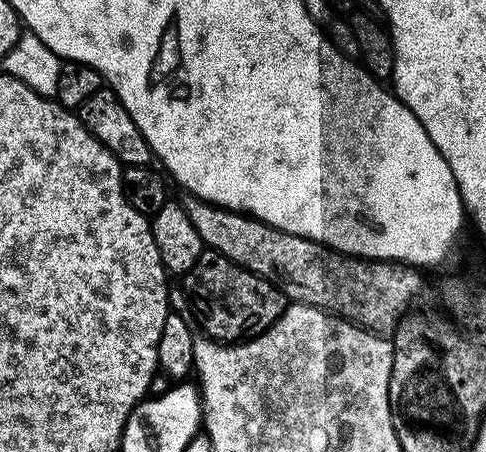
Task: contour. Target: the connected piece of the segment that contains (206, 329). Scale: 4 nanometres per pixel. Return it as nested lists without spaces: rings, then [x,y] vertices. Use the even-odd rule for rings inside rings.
[[[216,257],[213,261],[202,261],[207,267],[207,316],[201,320],[202,334],[221,343],[238,343],[244,339],[252,339],[260,335],[269,325],[273,325],[281,317],[281,313],[289,306],[286,295],[282,295],[268,279],[263,279],[236,263]],[[219,307],[235,307],[235,311],[219,311]]]

